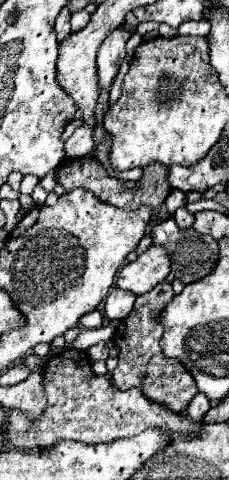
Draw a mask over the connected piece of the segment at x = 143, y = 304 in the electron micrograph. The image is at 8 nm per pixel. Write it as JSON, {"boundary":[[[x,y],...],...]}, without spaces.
{"boundary":[[[168,281],[158,283],[152,291],[136,297],[134,309],[126,319],[122,319],[116,327],[116,333],[112,337],[114,345],[118,347],[118,367],[112,371],[112,383],[126,391],[130,387],[138,387],[146,393],[146,397],[166,403],[174,413],[184,413],[194,395],[198,393],[198,387],[192,379],[192,375],[178,363],[178,359],[168,359],[162,355],[160,349],[160,337],[162,337],[162,325],[158,323],[158,315],[162,307],[172,299],[172,285]]]}

